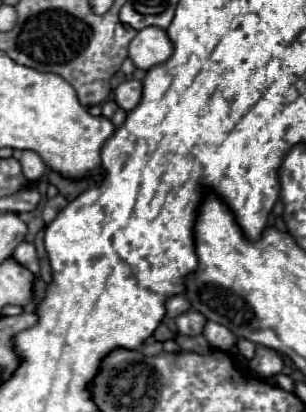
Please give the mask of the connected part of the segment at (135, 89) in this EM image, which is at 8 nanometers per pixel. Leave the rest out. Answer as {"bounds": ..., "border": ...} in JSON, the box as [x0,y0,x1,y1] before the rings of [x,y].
{"bounds":[114,79,142,111],"border":[[[130,79],[130,81],[124,81],[116,87],[114,91],[114,101],[124,109],[124,111],[132,111],[138,101],[142,99],[142,81],[138,79]]]}

